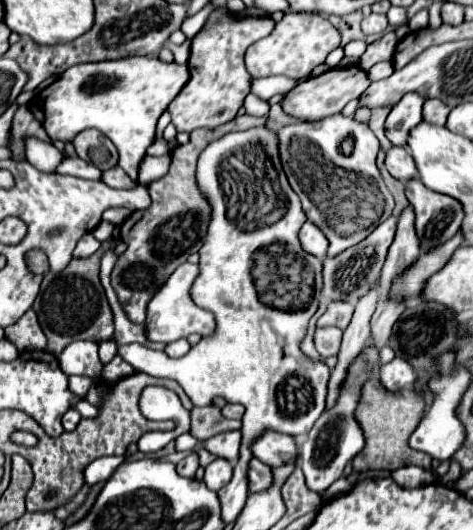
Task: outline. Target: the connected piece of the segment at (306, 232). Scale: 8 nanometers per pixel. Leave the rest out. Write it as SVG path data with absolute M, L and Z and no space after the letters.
M304 223L300 229L300 243L302 249L318 259L326 257L326 249L328 249L328 239L324 239L322 231L318 227L314 227L312 223Z

